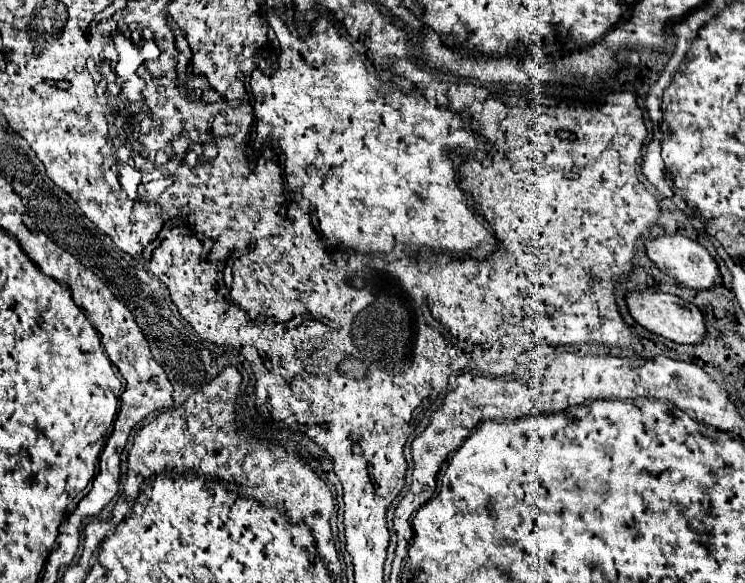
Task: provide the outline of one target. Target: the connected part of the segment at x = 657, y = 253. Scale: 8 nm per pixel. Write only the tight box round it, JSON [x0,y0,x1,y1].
[645,235,719,291]

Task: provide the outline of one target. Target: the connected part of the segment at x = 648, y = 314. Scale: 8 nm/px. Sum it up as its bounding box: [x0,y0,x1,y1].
[627,291,707,345]

